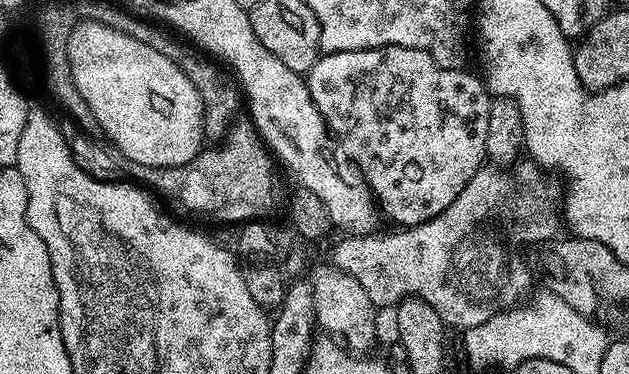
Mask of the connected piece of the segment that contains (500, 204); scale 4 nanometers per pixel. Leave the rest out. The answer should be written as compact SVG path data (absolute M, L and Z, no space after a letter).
M524 158L525 160L521 160L518 162L517 165L514 166L514 168L509 167L501 167L501 166L482 166L478 172L474 174L474 176L471 178L471 182L467 182L467 186L463 186L463 190L459 194L459 198L455 198L455 202L451 202L451 206L447 206L447 210L443 210L440 212L438 216L435 218L431 218L427 222L423 222L422 224L410 224L408 226L402 227L400 230L393 230L397 232L385 232L382 234L382 236L377 236L378 234L370 234L370 235L346 235L343 239L338 242L337 245L333 248L333 257L331 257L332 263L336 265L336 267L341 268L344 270L347 274L351 274L354 276L356 280L361 283L363 286L363 290L367 290L367 294L371 298L371 302L373 304L376 304L378 306L384 306L384 304L390 304L390 306L396 306L401 303L401 301L407 299L408 296L418 296L419 299L421 299L423 302L427 302L427 306L431 306L435 310L435 314L439 314L439 318L450 328L459 328L458 330L466 330L471 327L477 327L480 324L485 324L488 319L490 319L493 315L495 315L497 312L504 312L505 309L511 309L516 308L518 305L522 303L521 300L524 298L525 295L529 292L529 287L533 284L533 276L534 273L531 271L529 273L529 268L527 265L525 265L525 260L523 257L521 257L521 247L524 246L524 244L533 244L532 246L540 246L545 243L547 240L555 240L558 239L559 233L557 232L560 230L560 228L563 228L563 212L562 209L559 207L559 192L556 192L555 189L553 189L553 184L551 181L549 181L550 173L548 171L545 171L542 169L541 165L533 163L532 159Z

